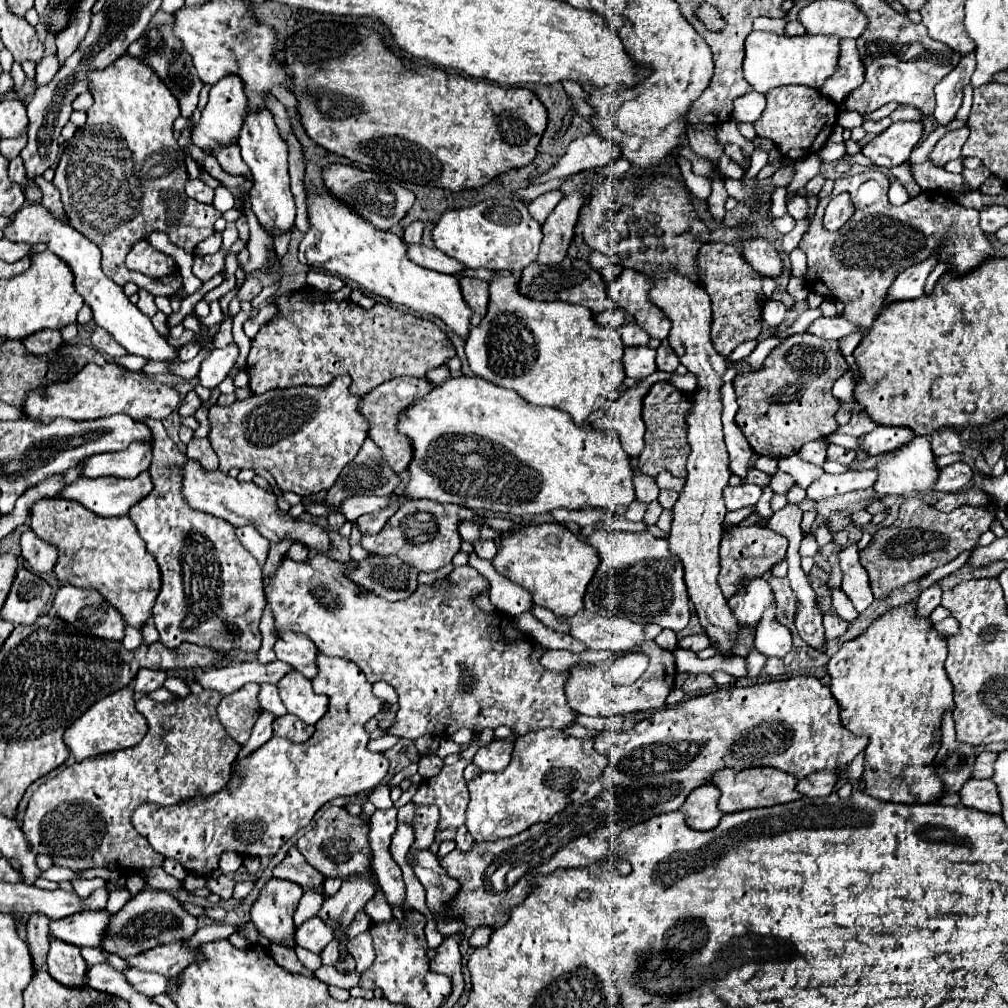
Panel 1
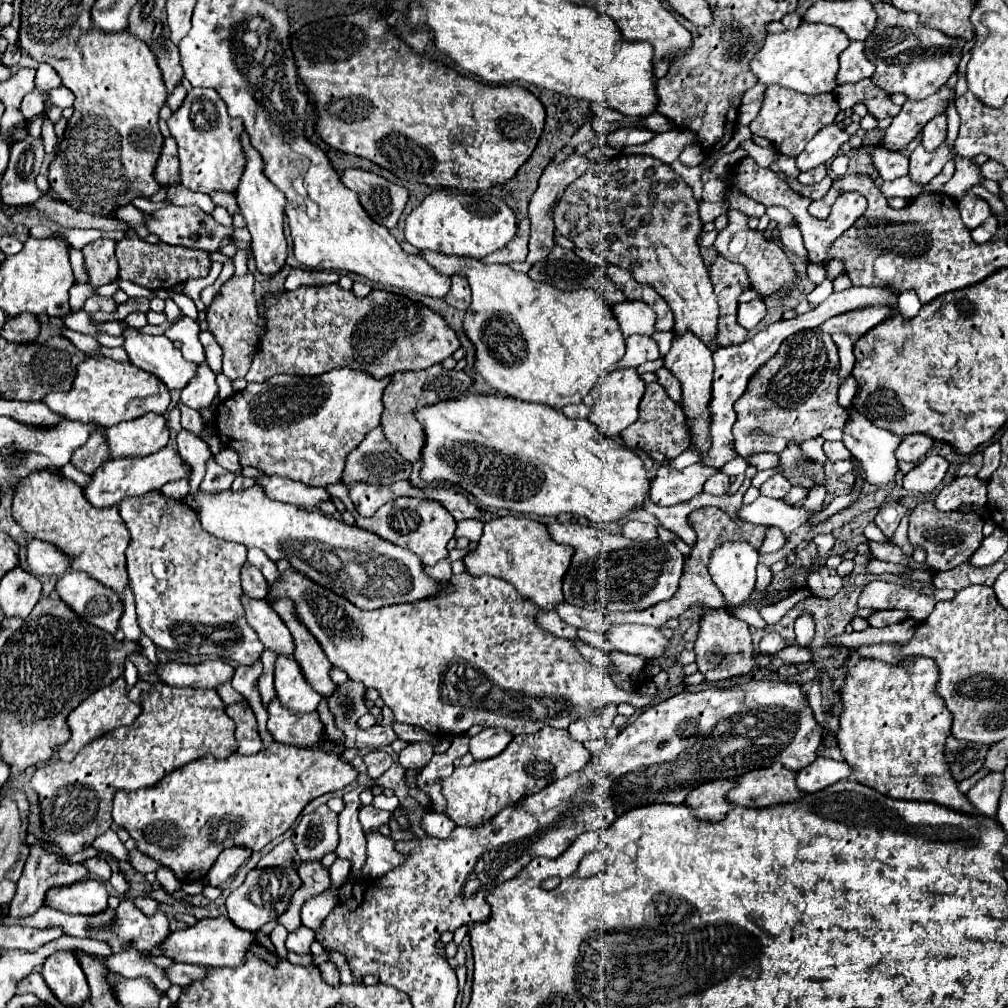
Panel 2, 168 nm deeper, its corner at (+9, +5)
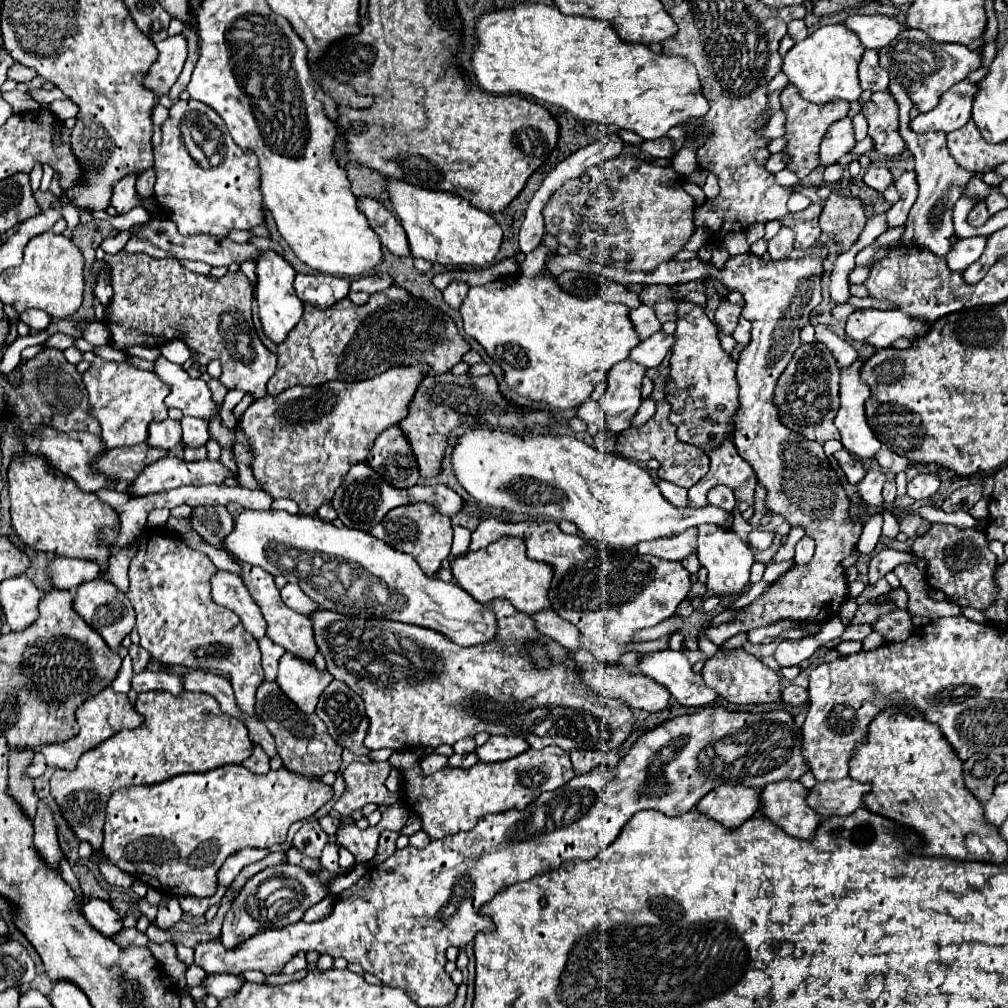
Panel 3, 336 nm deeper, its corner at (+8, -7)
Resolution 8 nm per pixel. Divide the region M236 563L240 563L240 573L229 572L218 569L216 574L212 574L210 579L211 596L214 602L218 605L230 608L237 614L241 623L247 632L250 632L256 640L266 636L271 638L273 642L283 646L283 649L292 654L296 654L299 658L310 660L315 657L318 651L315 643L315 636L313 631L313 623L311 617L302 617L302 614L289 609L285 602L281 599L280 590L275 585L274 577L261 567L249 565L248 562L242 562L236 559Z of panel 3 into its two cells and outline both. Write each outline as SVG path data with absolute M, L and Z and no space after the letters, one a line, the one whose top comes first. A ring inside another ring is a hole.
M236 559L236 563L240 563L241 581L245 584L246 590L253 598L253 601L259 606L263 619L266 623L267 637L273 642L283 646L283 649L292 654L296 654L299 658L310 660L315 657L318 651L315 643L313 631L313 623L311 617L302 617L302 614L289 609L285 602L281 599L280 590L275 585L274 577L261 567L249 565L248 562L242 562Z
M218 569L216 574L212 574L210 585L214 602L233 610L245 630L256 640L266 636L266 623L260 608L237 573Z

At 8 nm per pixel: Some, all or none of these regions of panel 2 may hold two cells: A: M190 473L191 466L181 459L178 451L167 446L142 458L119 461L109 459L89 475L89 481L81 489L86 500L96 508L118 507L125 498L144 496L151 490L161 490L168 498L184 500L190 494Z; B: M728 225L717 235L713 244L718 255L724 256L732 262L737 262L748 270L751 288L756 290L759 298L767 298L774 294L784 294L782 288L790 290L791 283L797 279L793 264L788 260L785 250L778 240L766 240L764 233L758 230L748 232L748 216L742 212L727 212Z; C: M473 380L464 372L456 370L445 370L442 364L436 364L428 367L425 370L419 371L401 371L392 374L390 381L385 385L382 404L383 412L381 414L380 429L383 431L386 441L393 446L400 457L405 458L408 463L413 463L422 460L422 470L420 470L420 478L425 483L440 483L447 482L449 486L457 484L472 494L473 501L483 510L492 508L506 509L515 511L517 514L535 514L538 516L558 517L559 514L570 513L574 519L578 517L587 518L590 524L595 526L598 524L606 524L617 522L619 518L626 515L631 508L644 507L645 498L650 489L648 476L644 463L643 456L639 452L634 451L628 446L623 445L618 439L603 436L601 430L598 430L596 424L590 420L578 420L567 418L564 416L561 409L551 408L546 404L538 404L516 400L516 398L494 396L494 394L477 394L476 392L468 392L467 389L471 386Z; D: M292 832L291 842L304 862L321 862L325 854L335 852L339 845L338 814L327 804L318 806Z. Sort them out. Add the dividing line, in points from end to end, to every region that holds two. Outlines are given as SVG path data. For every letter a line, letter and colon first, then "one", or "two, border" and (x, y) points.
A: two, border (188, 477), (172, 479), (158, 489)
B: one
C: two, border (467, 392), (457, 397), (440, 398), (417, 406), (411, 412), (423, 433), (421, 458)
D: one

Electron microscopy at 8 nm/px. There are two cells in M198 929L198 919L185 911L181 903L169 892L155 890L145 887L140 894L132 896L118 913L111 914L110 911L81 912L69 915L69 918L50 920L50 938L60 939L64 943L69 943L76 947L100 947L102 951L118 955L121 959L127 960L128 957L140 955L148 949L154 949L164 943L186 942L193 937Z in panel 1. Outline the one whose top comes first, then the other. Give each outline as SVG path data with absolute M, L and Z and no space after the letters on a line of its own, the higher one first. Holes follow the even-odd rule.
M145 887L140 894L132 896L118 913L112 914L100 948L127 960L164 943L186 942L197 929L198 919L185 911L169 892Z
M110 911L81 912L69 918L50 920L50 938L60 939L76 947L100 947L108 927Z

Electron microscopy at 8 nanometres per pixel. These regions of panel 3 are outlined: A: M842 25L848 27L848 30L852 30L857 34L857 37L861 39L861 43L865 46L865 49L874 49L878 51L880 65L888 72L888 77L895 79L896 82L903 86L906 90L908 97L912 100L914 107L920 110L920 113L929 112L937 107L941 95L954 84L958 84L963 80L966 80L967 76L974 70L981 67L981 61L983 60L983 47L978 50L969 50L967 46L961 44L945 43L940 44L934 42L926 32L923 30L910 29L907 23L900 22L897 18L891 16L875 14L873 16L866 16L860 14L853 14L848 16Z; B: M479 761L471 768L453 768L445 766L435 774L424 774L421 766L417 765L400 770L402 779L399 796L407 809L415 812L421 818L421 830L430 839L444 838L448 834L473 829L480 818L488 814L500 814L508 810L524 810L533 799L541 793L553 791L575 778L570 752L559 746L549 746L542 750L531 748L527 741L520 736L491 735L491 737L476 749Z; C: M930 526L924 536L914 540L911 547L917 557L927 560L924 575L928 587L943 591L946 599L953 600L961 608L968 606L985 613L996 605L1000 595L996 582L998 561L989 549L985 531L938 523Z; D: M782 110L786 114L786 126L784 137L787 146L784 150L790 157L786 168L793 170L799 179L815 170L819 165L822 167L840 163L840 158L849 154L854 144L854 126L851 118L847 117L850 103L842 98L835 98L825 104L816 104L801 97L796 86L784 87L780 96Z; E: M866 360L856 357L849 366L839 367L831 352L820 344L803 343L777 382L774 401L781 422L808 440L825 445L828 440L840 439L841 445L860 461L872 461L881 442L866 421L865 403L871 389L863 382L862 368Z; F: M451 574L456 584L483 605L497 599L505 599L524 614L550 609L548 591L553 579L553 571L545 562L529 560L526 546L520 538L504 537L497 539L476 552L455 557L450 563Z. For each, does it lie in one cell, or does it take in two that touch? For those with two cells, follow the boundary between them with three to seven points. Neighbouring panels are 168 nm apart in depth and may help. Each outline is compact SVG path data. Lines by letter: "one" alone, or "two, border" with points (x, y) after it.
A: two, border (909, 29), (905, 29), (894, 40), (884, 45), (878, 51)
B: two, border (529, 746), (508, 759), (491, 762), (479, 761)
C: one
D: two, border (846, 117), (837, 119), (824, 133), (819, 144), (817, 158), (820, 164)
E: two, border (840, 367), (839, 404), (833, 421), (838, 429), (840, 438)
F: one

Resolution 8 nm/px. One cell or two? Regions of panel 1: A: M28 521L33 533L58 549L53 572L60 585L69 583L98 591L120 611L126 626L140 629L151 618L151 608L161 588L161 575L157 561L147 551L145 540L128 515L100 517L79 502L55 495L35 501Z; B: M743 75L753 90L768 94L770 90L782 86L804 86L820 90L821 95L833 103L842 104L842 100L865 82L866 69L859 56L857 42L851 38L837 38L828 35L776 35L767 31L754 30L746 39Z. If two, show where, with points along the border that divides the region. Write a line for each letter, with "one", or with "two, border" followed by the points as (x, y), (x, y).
A: one
B: two, border (842, 38), (839, 41), (836, 70), (822, 84), (820, 90)

